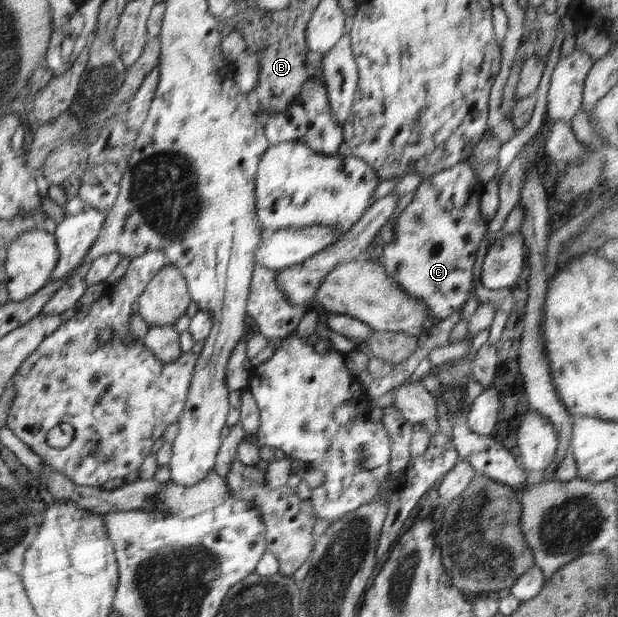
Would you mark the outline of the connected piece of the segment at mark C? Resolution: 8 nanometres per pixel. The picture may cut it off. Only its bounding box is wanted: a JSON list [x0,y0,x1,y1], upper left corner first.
[365,160,488,322]

